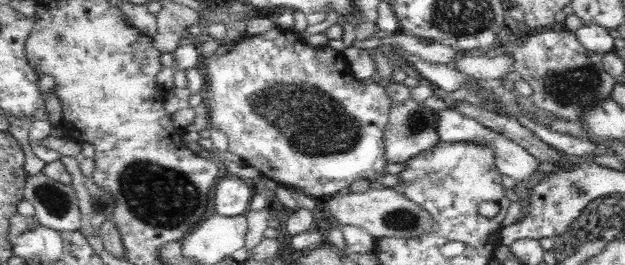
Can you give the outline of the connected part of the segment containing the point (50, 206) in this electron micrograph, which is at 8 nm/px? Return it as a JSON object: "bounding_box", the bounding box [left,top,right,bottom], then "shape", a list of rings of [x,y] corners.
{"bounding_box":[23,172,81,232],"shape":[[[41,172],[27,177],[23,197],[34,206],[34,218],[42,226],[60,232],[79,230],[81,212],[79,200],[72,185],[56,182],[56,180],[52,180],[52,178]]]}

